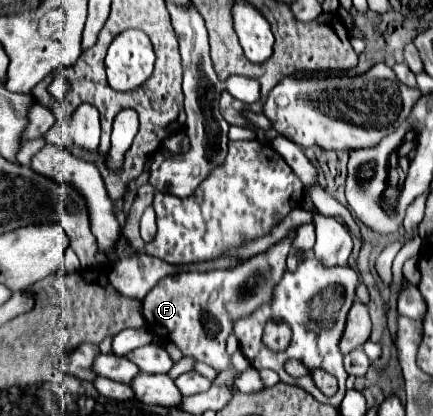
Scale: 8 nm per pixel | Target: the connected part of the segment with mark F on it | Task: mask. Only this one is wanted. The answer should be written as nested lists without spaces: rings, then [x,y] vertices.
[[[290,231],[280,243],[272,245],[266,253],[258,253],[228,271],[180,271],[164,277],[142,301],[146,323],[154,333],[166,335],[172,343],[176,343],[184,355],[192,355],[196,361],[204,361],[218,371],[228,369],[230,357],[224,349],[226,337],[232,333],[232,325],[238,317],[252,313],[258,305],[268,301],[266,289],[270,289],[272,297],[272,287],[282,279],[286,269],[292,237],[294,231]]]

